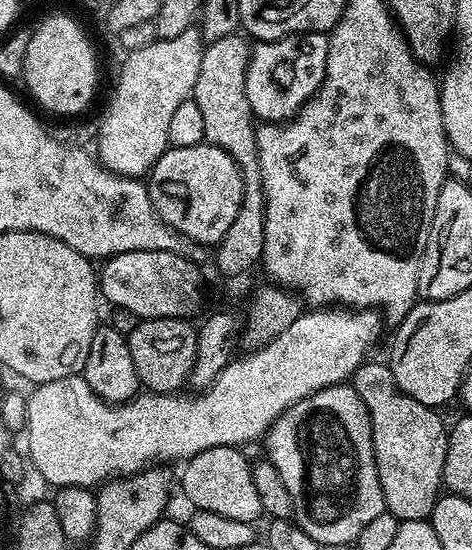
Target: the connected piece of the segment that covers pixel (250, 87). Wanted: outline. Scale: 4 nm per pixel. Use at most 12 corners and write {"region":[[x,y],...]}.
{"region":[[328,33],[257,42],[247,104],[292,120],[321,87]]}

